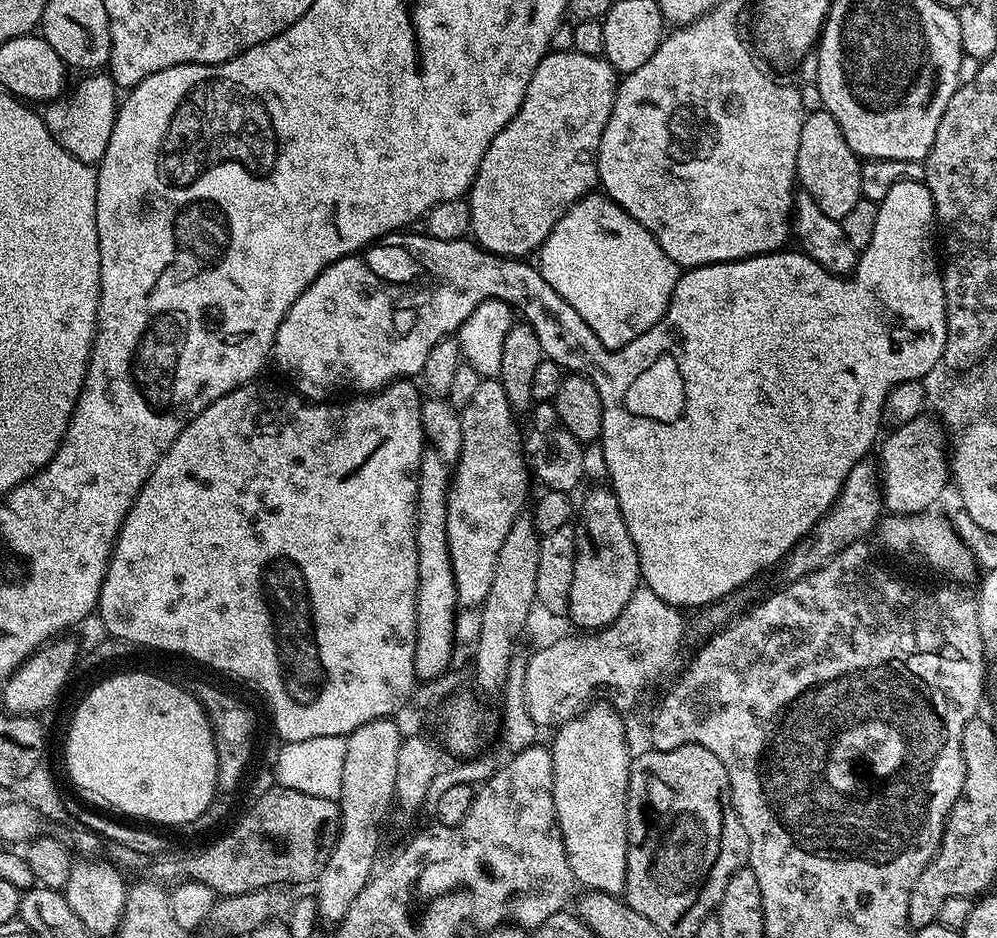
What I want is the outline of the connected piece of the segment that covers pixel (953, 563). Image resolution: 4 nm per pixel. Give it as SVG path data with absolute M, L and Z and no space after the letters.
M935 511L919 512L913 516L885 515L878 525L880 532L880 544L888 552L897 552L900 556L917 556L924 564L945 572L948 577L956 582L968 580L972 571L977 571L978 565L972 558L972 551L964 544L964 539L959 531L948 520L935 516Z

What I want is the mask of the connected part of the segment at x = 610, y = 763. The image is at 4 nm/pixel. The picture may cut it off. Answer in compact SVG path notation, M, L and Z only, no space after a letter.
M593 702L575 716L573 720L567 720L565 724L559 725L555 729L556 737L550 743L550 751L552 753L552 769L554 770L554 786L552 793L554 794L554 810L556 811L556 821L560 827L562 834L562 842L564 849L568 855L568 865L572 871L573 881L577 885L581 884L581 889L591 890L594 892L608 892L609 895L619 897L624 890L626 882L626 854L628 853L628 779L632 773L632 762L634 752L628 749L628 732L624 729L625 717L617 712L611 704L607 702Z

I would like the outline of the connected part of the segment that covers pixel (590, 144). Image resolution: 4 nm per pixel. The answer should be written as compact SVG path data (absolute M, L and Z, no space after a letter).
M552 50L542 58L542 62L538 62L538 70L534 70L534 74L526 86L524 97L522 98L522 106L518 106L518 114L514 114L514 118L510 118L510 122L506 122L506 126L502 130L498 130L494 142L490 142L486 154L482 154L482 162L478 166L476 177L472 179L472 187L466 193L466 199L470 206L470 236L475 243L496 256L531 257L531 252L533 255L544 245L544 239L548 237L550 230L554 230L556 223L563 216L568 215L568 211L579 200L589 195L597 187L600 179L598 162L596 161L598 158L598 146L602 142L602 130L606 130L606 122L610 118L610 110L614 106L617 83L618 74L610 66L610 62L604 59L603 55L591 56L575 50L569 52Z

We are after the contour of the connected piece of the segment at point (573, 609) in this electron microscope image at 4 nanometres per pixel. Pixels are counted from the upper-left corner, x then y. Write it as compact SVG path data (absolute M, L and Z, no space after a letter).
M592 486L592 489L584 496L584 501L578 504L578 519L575 521L576 529L576 561L574 562L574 578L570 582L570 594L568 595L567 619L570 618L577 624L580 630L599 630L610 626L614 622L614 618L618 618L618 614L622 614L622 610L626 608L626 602L630 602L630 598L641 587L640 578L640 559L638 558L638 550L634 546L634 538L630 538L630 530L626 530L626 518L622 518L622 506L618 506L618 498L612 492L611 487L596 488L600 486Z

